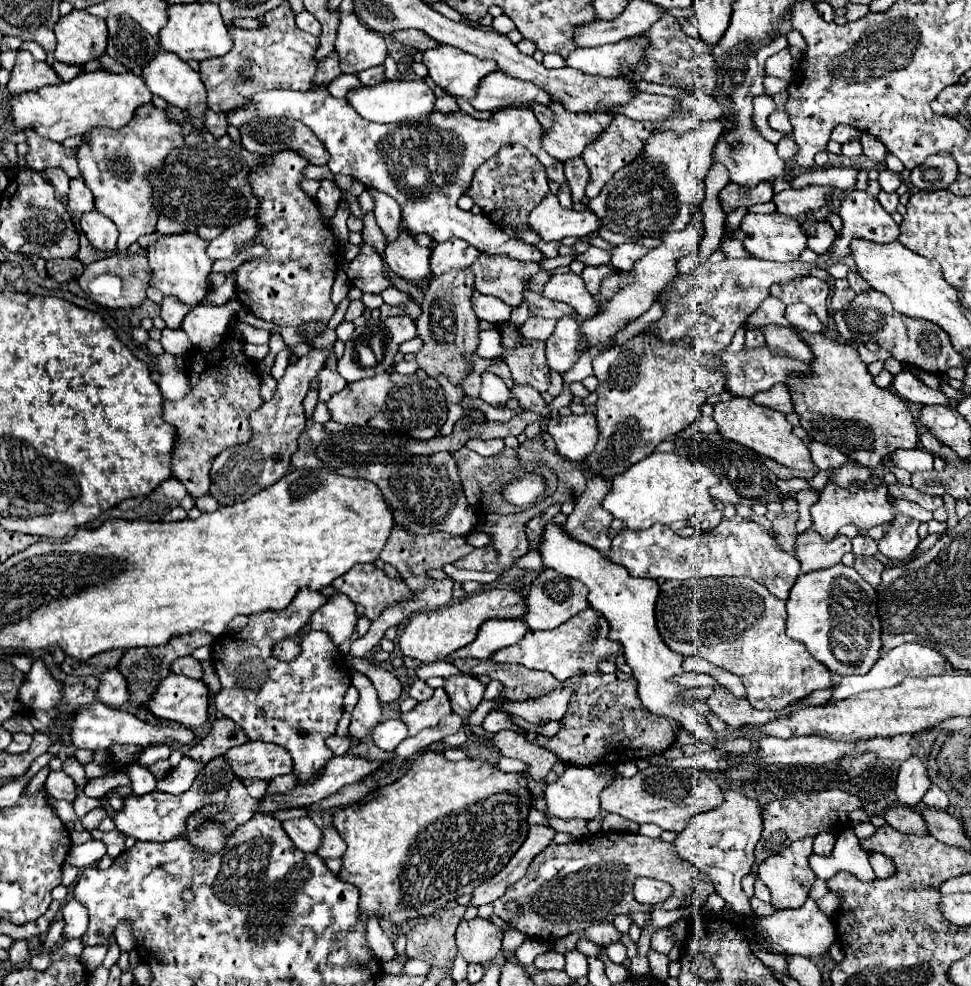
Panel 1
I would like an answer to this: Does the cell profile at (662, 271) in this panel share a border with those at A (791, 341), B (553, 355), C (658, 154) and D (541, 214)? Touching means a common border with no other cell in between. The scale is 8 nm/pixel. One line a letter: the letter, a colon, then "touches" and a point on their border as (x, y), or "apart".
A: apart
B: touches (582, 335)
C: touches (685, 227)
D: apart

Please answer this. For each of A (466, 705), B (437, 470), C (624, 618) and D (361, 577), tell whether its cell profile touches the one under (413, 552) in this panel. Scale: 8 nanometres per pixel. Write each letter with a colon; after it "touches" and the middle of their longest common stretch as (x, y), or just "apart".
A: apart
B: touches (429, 533)
C: apart
D: touches (406, 584)

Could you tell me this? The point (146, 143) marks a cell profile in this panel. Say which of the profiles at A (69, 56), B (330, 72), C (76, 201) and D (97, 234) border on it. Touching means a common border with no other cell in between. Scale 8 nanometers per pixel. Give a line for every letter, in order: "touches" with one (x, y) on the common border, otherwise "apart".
A: apart
B: apart
C: touches (89, 189)
D: touches (114, 225)

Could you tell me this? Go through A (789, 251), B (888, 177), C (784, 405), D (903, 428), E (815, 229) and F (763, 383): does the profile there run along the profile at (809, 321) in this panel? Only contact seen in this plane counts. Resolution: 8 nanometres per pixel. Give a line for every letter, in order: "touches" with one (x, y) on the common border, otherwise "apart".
A: apart
B: apart
C: apart
D: touches (810, 332)
E: apart
F: apart

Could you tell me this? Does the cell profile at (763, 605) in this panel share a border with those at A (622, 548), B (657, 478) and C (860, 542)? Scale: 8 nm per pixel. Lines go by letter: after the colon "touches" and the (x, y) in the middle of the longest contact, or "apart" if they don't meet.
A: touches (698, 577)
B: apart
C: apart

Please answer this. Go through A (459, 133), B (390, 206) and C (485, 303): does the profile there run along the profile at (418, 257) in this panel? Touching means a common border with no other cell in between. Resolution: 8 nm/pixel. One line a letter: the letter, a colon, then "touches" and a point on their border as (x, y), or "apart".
A: touches (407, 231)
B: touches (398, 236)
C: apart

